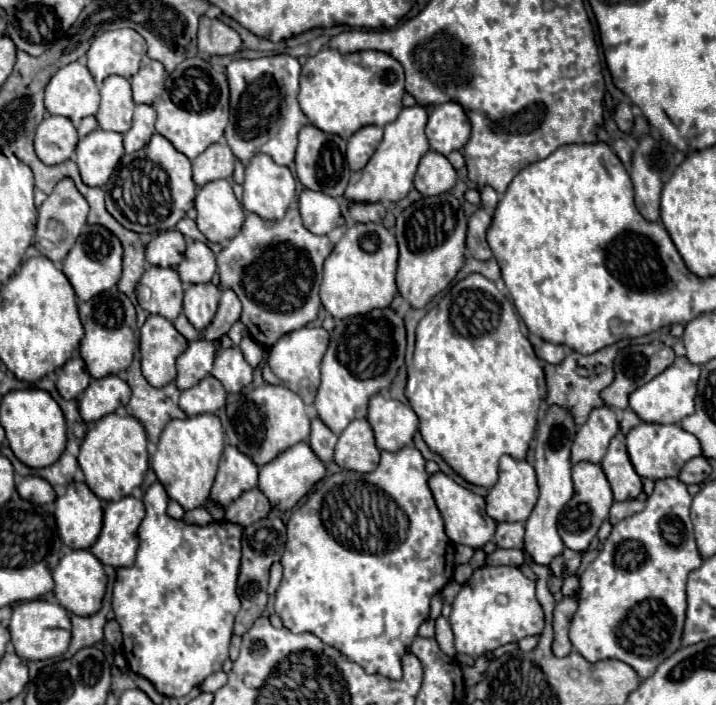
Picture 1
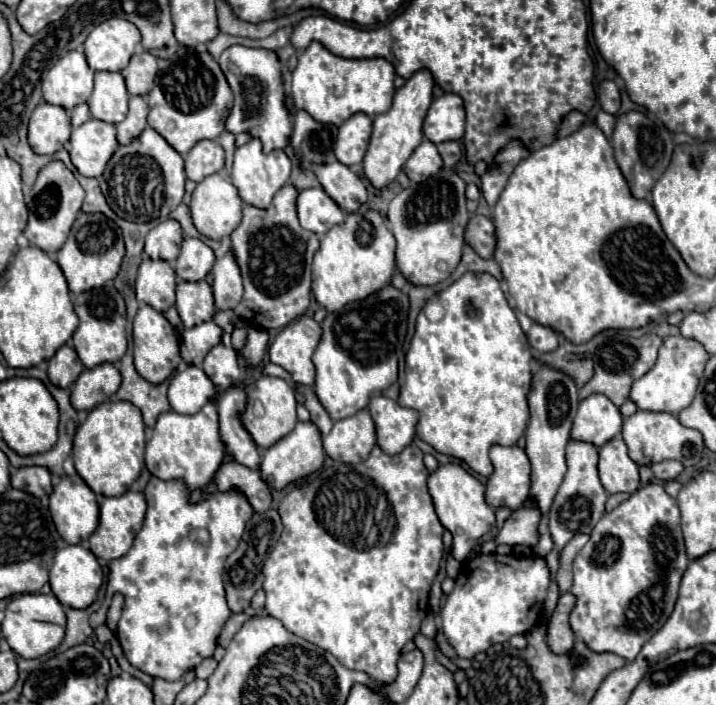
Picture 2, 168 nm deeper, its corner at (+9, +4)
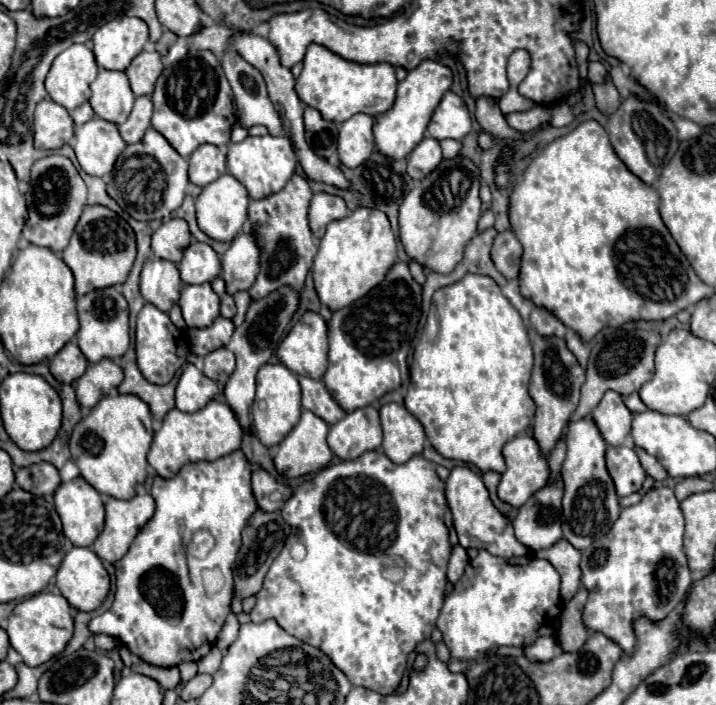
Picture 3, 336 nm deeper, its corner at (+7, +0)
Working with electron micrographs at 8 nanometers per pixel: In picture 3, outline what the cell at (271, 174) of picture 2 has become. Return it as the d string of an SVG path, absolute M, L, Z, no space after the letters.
M248 136L238 144L228 144L228 172L240 180L252 200L268 198L290 180L296 168L296 154L286 136Z

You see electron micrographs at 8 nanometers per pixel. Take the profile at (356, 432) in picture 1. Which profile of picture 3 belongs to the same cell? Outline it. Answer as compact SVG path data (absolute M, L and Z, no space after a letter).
M366 406L346 414L340 422L330 426L328 446L342 460L356 460L368 450L382 444L382 428L378 410Z

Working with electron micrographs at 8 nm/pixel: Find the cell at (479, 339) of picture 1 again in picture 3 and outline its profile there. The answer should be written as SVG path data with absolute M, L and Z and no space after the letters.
M468 274L456 284L436 290L432 296L430 314L414 350L404 406L420 420L426 438L438 454L474 464L482 472L492 470L502 474L506 468L502 460L502 446L524 432L536 412L534 400L528 396L530 374L532 346L520 314L490 276Z

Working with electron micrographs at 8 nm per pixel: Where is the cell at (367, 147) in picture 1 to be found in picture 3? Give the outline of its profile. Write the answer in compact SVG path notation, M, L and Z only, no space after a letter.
M356 114L342 124L338 136L340 164L344 164L346 168L358 168L372 156L374 152L372 124L374 118L368 114Z

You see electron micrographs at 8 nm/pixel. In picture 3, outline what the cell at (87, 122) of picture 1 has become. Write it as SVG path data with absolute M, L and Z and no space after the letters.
M86 102L86 104L82 104L82 106L78 106L74 112L72 112L72 120L74 120L74 124L76 126L82 126L82 124L86 124L88 120L92 120L94 118L94 110L92 110L92 106Z

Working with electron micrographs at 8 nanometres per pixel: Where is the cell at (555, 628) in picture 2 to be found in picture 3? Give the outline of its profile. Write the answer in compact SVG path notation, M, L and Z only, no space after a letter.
M580 588L570 602L564 604L562 618L560 618L560 630L558 630L558 646L564 652L578 652L588 638L588 630L582 626L582 610L586 604L588 592L586 588Z

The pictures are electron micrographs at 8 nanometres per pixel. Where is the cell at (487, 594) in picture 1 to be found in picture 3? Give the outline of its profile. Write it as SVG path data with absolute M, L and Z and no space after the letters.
M480 550L444 600L436 626L442 632L450 656L470 662L482 658L496 646L526 648L538 636L556 634L560 612L560 574L548 560L536 556L500 558Z

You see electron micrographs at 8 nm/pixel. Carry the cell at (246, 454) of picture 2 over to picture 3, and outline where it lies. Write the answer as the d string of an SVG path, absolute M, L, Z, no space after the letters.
M280 288L280 292L272 292L272 296L266 296L264 300L250 302L244 324L236 328L228 344L228 350L234 352L236 356L236 372L230 376L224 388L224 396L226 396L226 404L236 414L236 420L240 422L246 434L254 434L250 406L254 402L254 392L256 392L256 372L270 360L272 352L278 348L278 342L284 338L290 326L290 318L298 308L298 302L300 302L300 296L292 288Z

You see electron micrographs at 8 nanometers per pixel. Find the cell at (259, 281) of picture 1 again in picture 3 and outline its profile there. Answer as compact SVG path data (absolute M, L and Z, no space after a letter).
M294 174L288 184L274 196L268 196L264 200L252 200L248 206L248 220L250 220L250 232L256 238L256 244L260 248L260 272L252 288L248 290L252 300L266 298L270 292L290 286L296 292L302 292L306 274L312 268L314 256L316 256L316 244L314 236L308 228L308 204L312 198L312 190L308 186L308 180Z

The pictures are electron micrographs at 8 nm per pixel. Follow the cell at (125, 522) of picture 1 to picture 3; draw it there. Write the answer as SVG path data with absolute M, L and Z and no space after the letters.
M148 492L136 494L130 500L116 500L108 498L106 502L106 524L92 550L106 562L120 560L140 528L152 518L154 514L154 500Z

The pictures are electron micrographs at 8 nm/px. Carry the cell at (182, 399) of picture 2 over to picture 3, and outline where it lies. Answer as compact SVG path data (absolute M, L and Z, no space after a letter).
M186 364L176 386L176 408L182 412L196 412L204 408L216 392L218 384L214 380L208 380L194 364Z

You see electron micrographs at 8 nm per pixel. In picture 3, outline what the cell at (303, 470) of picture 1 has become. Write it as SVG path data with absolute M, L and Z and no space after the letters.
M302 412L300 422L278 444L278 452L274 456L278 474L298 478L308 472L322 470L332 458L332 450L326 444L326 434L328 424L324 420L312 412Z

